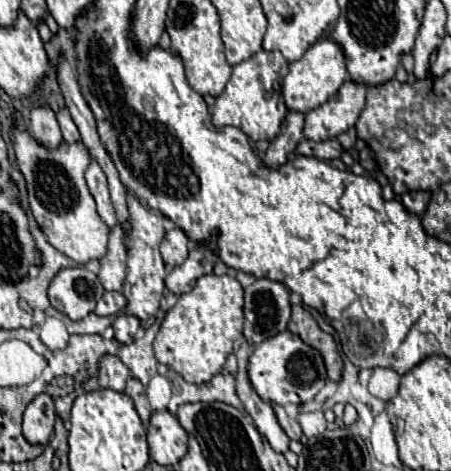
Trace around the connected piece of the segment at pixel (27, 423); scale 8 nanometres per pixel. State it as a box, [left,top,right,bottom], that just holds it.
[22,394,56,444]

